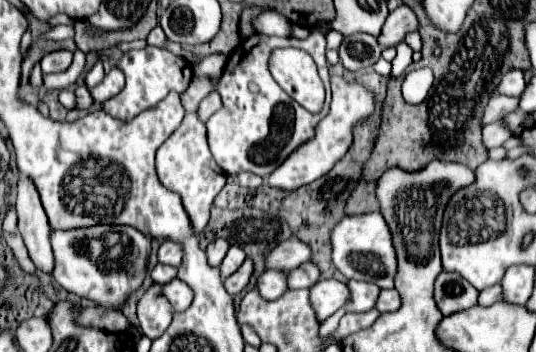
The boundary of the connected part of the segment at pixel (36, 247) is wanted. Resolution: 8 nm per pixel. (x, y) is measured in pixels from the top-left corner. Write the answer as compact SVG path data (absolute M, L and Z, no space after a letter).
M28 178L18 182L18 196L16 196L16 212L18 212L18 232L24 238L28 254L38 270L44 274L54 272L54 250L50 244L52 228L48 224L48 216L42 208L38 192Z

